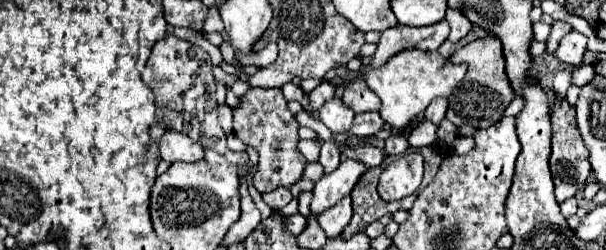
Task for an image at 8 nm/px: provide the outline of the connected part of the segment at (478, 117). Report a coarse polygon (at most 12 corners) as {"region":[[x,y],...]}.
{"region":[[500,39],[452,53],[468,73],[446,119],[486,129],[514,99]]}

